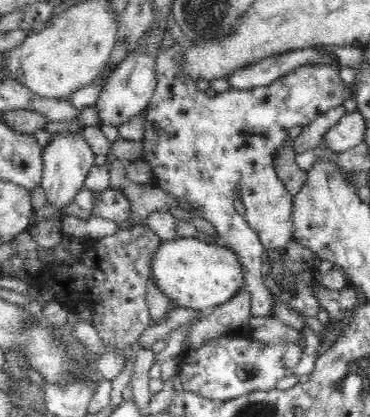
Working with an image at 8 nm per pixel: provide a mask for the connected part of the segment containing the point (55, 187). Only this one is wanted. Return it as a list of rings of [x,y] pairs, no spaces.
[[[64,133],[50,136],[50,143],[43,148],[43,177],[41,186],[44,188],[49,205],[63,209],[72,203],[72,199],[84,188],[88,172],[95,165],[95,154],[82,133]]]

